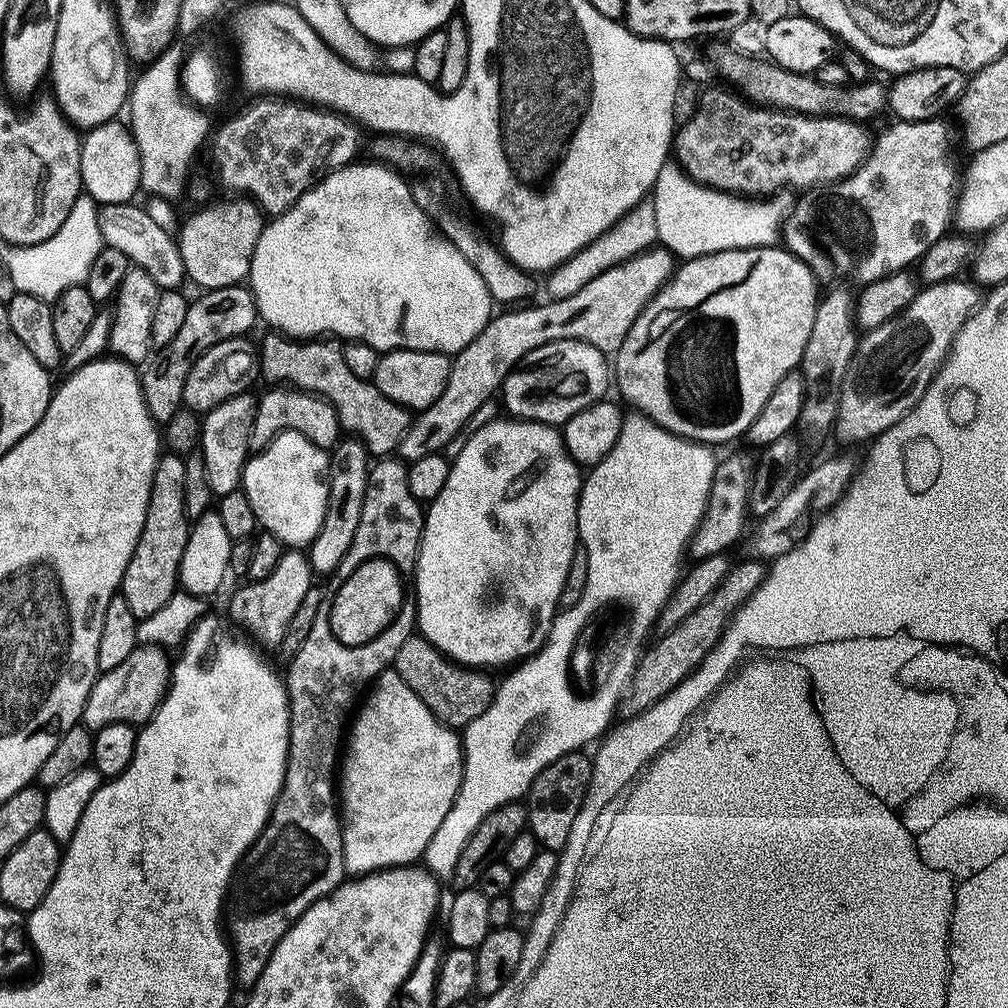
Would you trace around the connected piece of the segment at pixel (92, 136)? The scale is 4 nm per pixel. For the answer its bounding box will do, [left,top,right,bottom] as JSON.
[82,119,142,206]

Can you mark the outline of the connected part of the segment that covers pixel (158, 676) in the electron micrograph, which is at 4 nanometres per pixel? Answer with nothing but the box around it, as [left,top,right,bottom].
[83,646,174,734]

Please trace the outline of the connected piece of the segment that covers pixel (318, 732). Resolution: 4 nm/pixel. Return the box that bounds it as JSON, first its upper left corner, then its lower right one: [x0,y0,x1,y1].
[226,601,419,990]

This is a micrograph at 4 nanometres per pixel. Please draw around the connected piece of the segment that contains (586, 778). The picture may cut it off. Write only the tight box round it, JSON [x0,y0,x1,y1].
[526,752,592,852]

